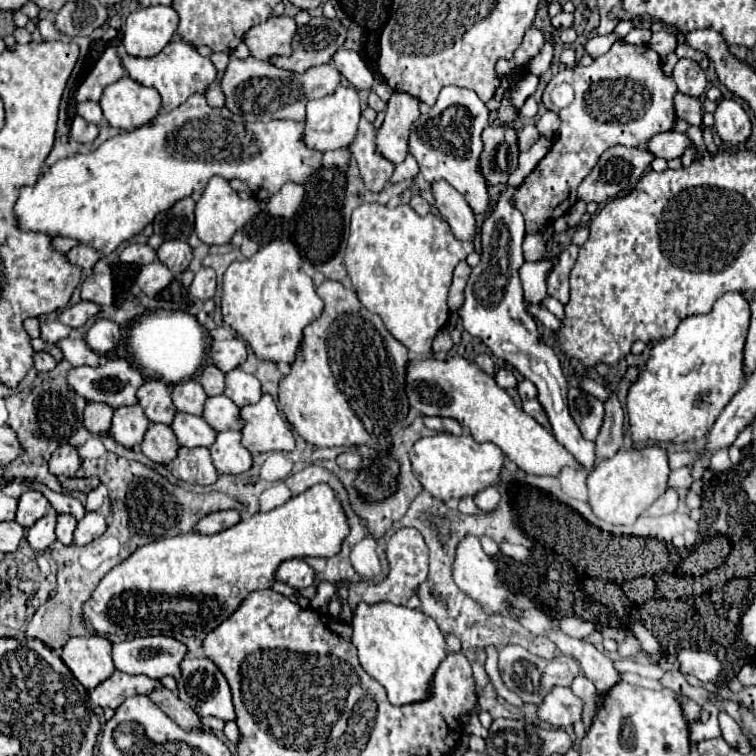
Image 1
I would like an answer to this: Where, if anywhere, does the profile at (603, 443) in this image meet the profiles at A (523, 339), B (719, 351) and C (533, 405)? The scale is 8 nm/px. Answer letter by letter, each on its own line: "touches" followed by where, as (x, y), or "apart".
A: touches (595, 449)
B: touches (626, 421)
C: apart

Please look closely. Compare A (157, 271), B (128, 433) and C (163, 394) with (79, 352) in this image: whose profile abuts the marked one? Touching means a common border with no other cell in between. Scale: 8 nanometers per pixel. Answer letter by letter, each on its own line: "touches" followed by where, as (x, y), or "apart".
A: apart
B: apart
C: apart

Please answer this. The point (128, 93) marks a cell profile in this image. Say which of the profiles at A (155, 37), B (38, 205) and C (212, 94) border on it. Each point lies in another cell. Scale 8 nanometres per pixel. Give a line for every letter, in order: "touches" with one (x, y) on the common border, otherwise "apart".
A: apart
B: touches (146, 124)
C: apart

